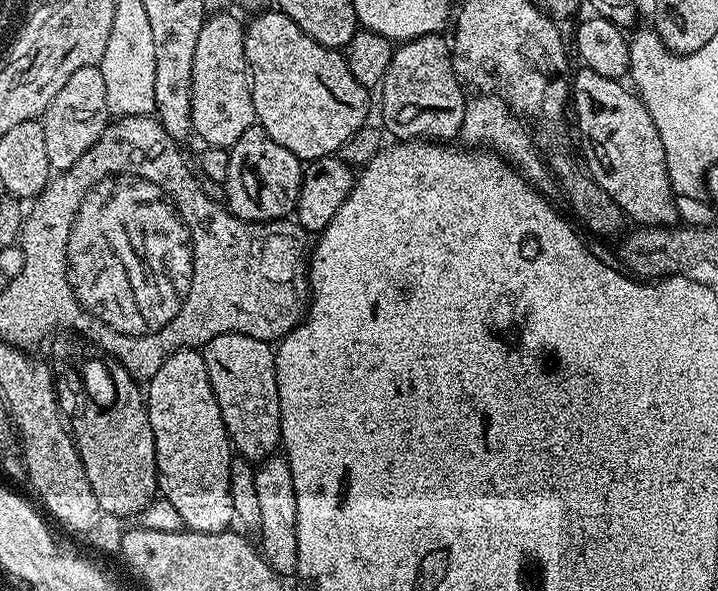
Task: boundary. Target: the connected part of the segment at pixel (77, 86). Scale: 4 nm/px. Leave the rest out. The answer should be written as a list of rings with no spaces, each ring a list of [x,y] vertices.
[[[99,67],[74,70],[66,86],[62,86],[54,102],[50,102],[50,106],[44,111],[42,123],[46,130],[46,154],[50,158],[50,166],[57,173],[63,174],[78,162],[78,158],[82,158],[82,154],[86,154],[94,146],[94,142],[98,142],[98,138],[102,138],[102,134],[109,126],[110,113],[106,102],[106,82],[102,82]]]

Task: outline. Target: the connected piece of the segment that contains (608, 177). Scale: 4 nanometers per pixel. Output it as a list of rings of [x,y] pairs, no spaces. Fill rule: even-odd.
[[[583,66],[577,69],[570,80],[570,104],[573,109],[576,107],[576,124],[580,127],[580,136],[588,151],[588,175],[598,182],[598,186],[602,186],[602,190],[606,190],[606,194],[610,194],[610,198],[614,198],[626,216],[650,227],[675,225],[680,220],[680,212],[676,209],[678,197],[672,190],[666,170],[666,150],[662,150],[662,138],[658,134],[658,126],[654,126],[654,118],[650,118],[650,110],[646,110],[644,101],[627,83],[602,78],[602,74],[594,74],[594,70]]]

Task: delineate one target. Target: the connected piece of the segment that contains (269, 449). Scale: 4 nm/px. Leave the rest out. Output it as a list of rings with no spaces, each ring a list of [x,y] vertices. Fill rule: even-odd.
[[[218,334],[218,338],[210,338],[203,345],[202,355],[233,449],[251,462],[263,462],[277,455],[282,441],[273,345],[267,340],[250,338],[246,334]]]

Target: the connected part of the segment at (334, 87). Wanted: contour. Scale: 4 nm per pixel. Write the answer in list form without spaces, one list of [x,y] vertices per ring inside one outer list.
[[[265,10],[251,17],[252,21],[247,21],[244,30],[244,53],[248,59],[248,70],[252,74],[252,97],[254,98],[254,110],[256,111],[256,119],[259,127],[266,130],[266,134],[270,134],[270,138],[274,138],[274,142],[278,142],[278,146],[286,146],[286,150],[290,150],[290,154],[294,154],[301,162],[311,162],[339,153],[343,144],[355,134],[357,130],[366,124],[368,116],[368,96],[369,89],[364,88],[358,78],[354,78],[354,74],[350,74],[350,66],[347,59],[337,49],[327,48],[318,42],[314,42],[314,38],[310,38],[310,34],[306,34],[298,26],[298,22],[294,22],[287,16],[285,12],[279,10]]]

